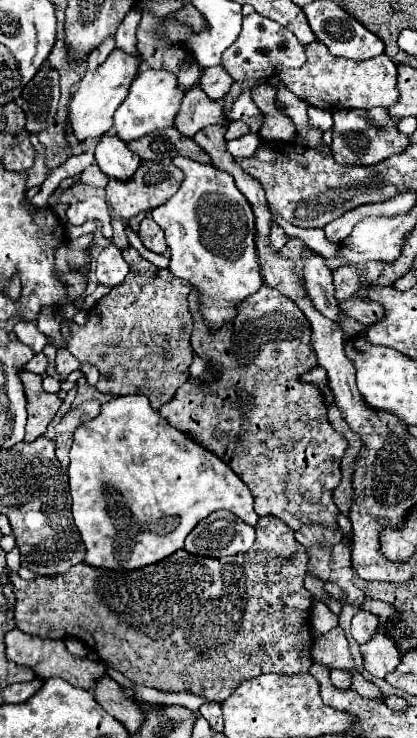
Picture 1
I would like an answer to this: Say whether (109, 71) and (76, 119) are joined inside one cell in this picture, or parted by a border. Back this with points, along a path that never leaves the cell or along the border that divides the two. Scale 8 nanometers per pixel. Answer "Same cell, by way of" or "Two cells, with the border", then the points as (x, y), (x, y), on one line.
Same cell, by way of (97, 95)

